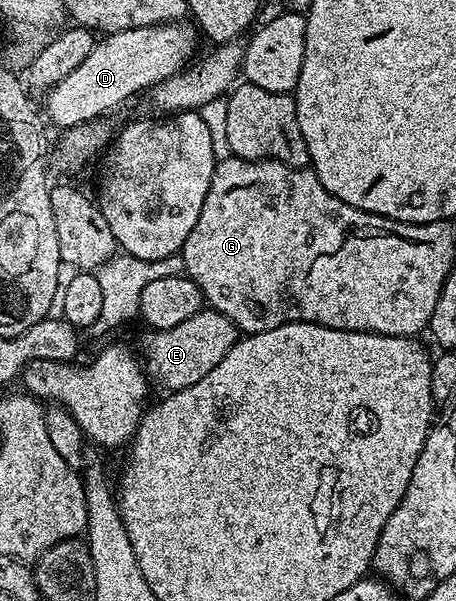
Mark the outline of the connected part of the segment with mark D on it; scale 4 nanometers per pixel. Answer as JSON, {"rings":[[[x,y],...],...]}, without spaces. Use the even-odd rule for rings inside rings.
{"rings":[[[191,22],[141,26],[133,30],[106,33],[96,39],[93,50],[89,50],[81,66],[71,70],[46,93],[46,119],[51,119],[60,130],[75,128],[78,124],[103,118],[99,116],[113,111],[118,104],[125,103],[138,92],[153,90],[192,63],[195,34],[197,36],[197,28]]]}

